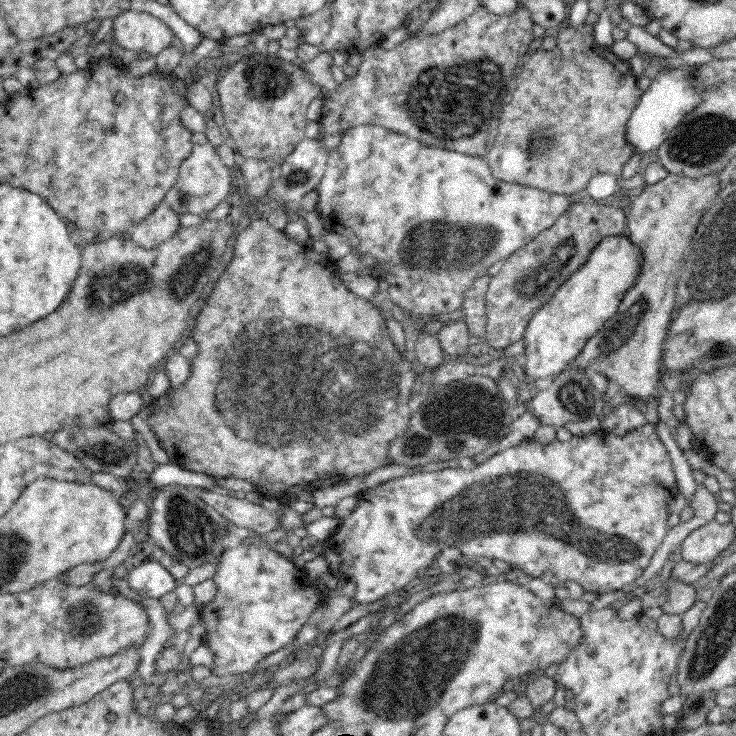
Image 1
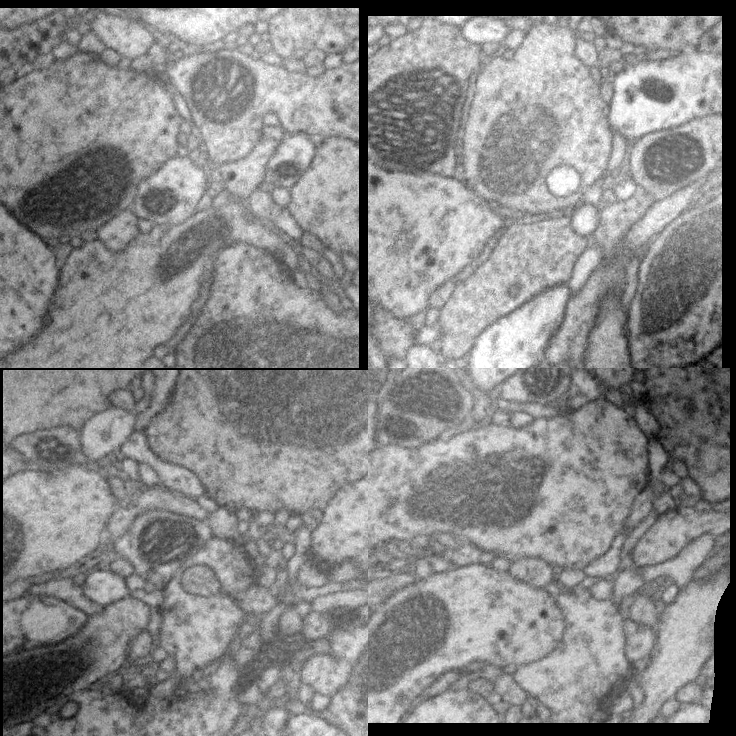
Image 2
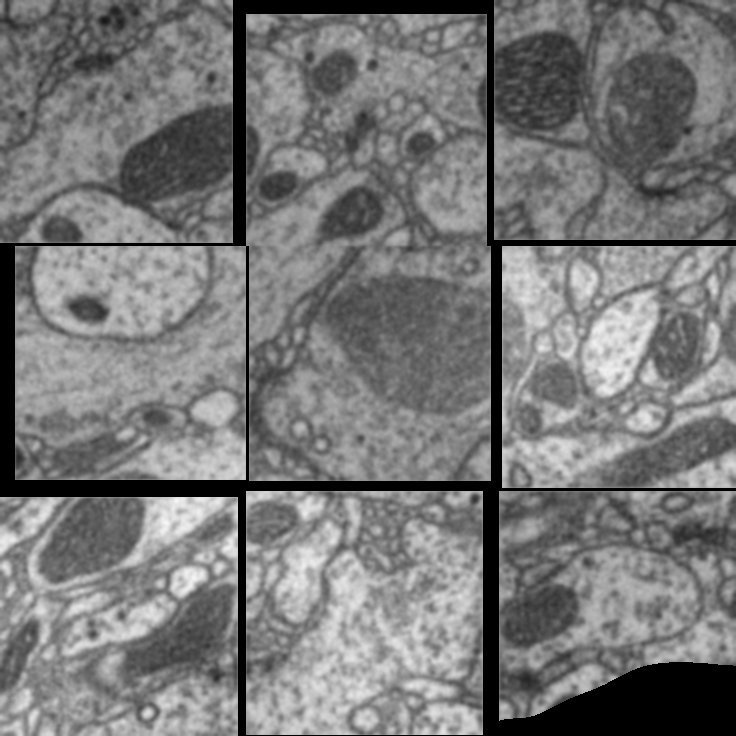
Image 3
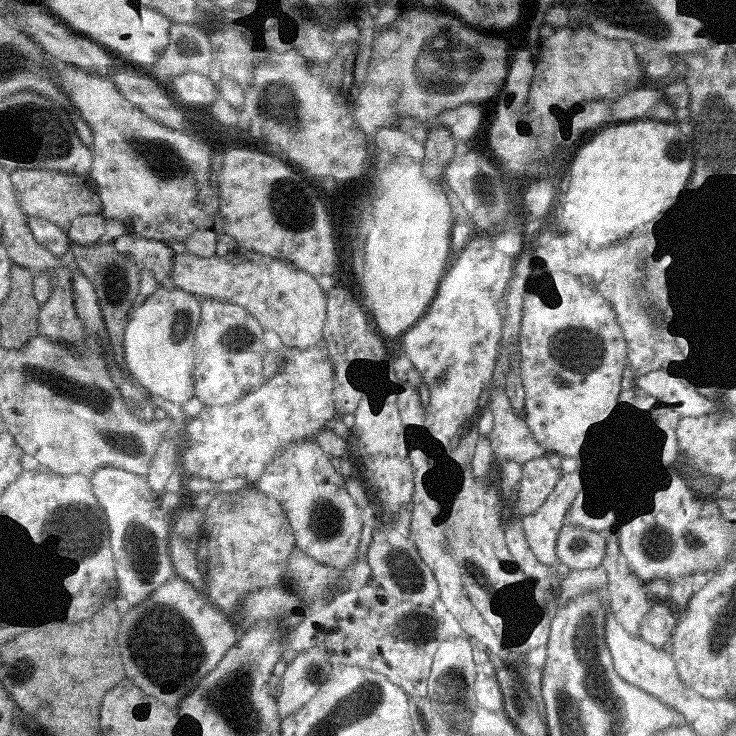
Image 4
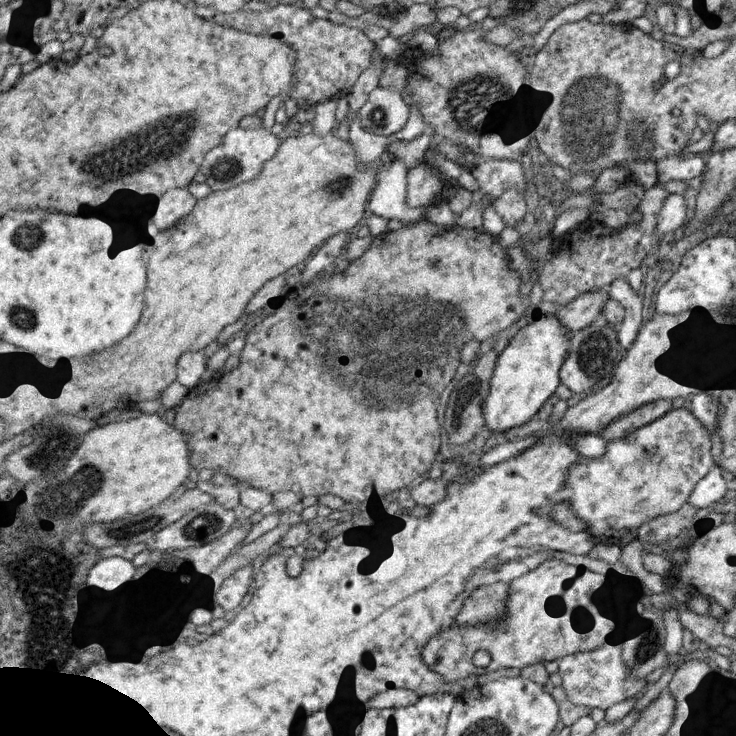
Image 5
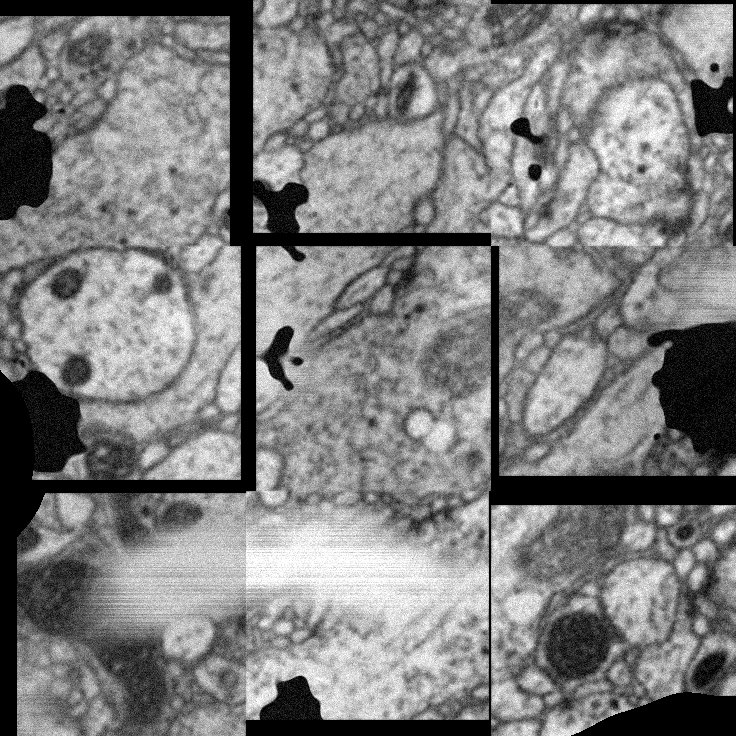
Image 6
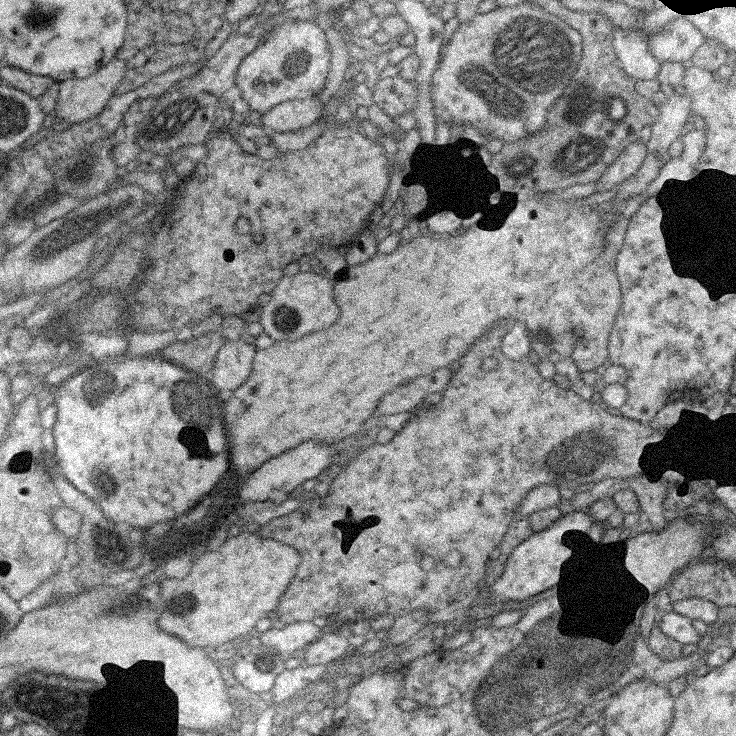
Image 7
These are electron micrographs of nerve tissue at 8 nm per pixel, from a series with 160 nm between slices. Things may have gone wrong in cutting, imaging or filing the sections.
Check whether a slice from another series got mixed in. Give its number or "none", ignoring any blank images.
4

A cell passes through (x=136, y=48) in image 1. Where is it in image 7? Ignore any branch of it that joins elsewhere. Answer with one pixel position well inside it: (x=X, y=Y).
(x=288, y=117)

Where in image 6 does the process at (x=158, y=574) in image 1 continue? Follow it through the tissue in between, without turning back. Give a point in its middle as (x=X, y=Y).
(x=188, y=638)

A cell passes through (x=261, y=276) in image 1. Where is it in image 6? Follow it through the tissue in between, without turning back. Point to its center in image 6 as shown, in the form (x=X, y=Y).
(x=461, y=316)

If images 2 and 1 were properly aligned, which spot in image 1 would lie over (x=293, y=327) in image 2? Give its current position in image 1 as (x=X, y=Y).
(x=329, y=318)

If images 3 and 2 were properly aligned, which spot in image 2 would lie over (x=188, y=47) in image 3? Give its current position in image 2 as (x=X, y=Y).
(x=82, y=75)

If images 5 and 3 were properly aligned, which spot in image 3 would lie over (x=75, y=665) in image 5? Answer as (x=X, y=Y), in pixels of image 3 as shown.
(x=144, y=678)

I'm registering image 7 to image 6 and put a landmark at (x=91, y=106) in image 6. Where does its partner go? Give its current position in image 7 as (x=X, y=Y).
(x=150, y=185)

